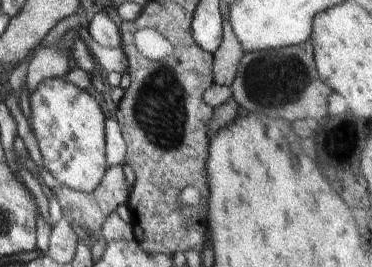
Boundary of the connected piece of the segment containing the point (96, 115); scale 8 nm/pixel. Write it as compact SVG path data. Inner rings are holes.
M62 77L47 78L29 94L31 132L37 139L43 166L58 184L75 192L93 192L105 172L105 116L98 102Z

